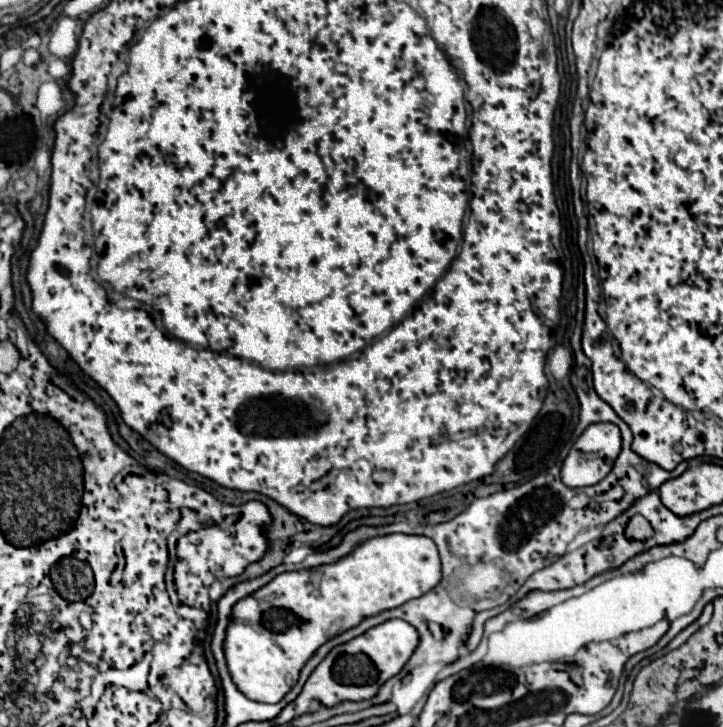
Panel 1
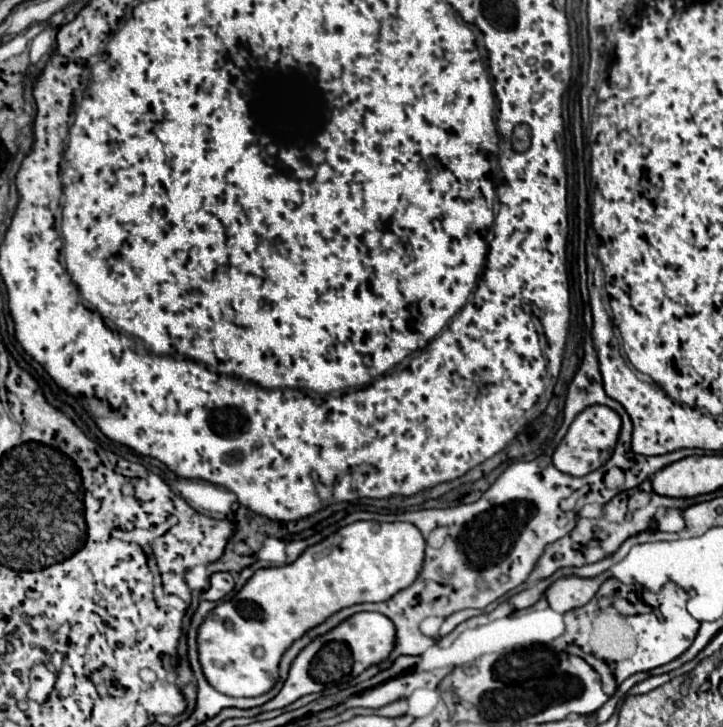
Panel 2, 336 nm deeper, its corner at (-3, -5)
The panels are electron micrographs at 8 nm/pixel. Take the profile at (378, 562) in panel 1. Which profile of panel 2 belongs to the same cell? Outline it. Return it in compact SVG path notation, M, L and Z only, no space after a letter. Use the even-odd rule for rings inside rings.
M356 521L308 547L294 563L258 569L230 601L216 605L198 627L198 659L206 681L220 693L232 697L258 697L270 691L278 681L278 661L290 641L296 641L308 629L344 607L388 601L394 593L410 587L414 577L418 577L418 569L422 569L424 547L426 541L416 525Z

